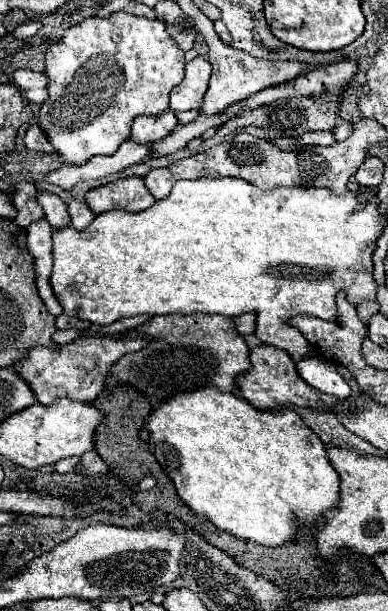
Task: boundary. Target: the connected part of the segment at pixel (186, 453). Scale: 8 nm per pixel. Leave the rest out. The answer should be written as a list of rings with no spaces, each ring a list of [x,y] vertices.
[[[205,386],[191,392],[177,392],[165,402],[159,402],[145,426],[149,430],[149,446],[175,482],[181,500],[197,514],[209,518],[217,528],[237,538],[253,540],[261,546],[281,546],[293,540],[301,524],[315,522],[325,508],[329,510],[337,504],[339,478],[327,460],[325,446],[293,410],[261,412],[233,392]]]

